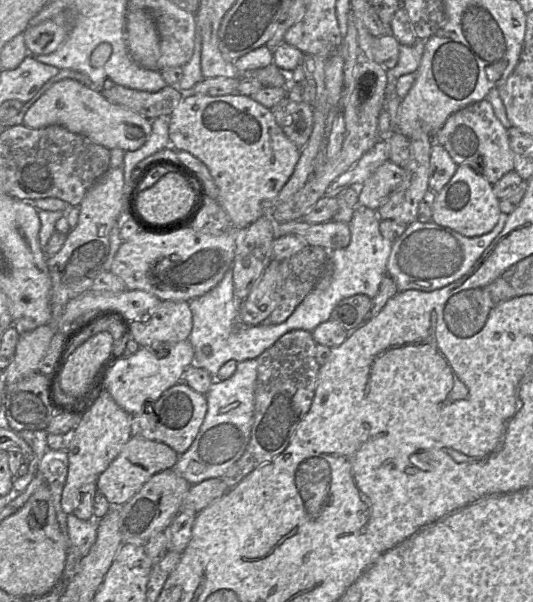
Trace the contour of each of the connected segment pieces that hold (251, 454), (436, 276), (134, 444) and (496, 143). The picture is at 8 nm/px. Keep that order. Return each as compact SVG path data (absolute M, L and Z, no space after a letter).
M292 330L257 357L255 409L250 441L244 454L222 477L229 489L261 465L273 460L289 445L314 398L320 365L311 332Z
M501 212L493 230L478 237L466 237L433 221L422 223L416 220L409 224L404 233L393 243L387 263L387 275L393 278L399 292L410 289L429 292L443 288L471 270L503 230L507 219L508 215Z
M131 437L115 459L102 472L97 480L97 491L102 493L111 506L127 503L141 487L154 475L166 469L172 469L179 455L168 445L142 437Z
M483 99L452 114L435 135L457 165L468 164L493 185L506 173L514 170L514 153L507 129L495 116L491 103Z

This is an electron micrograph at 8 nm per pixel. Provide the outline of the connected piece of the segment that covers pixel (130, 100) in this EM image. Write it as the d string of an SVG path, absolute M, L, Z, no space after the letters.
M107 80L102 94L109 101L128 108L148 120L170 116L183 98L175 86L166 86L158 92L145 92L116 85Z

